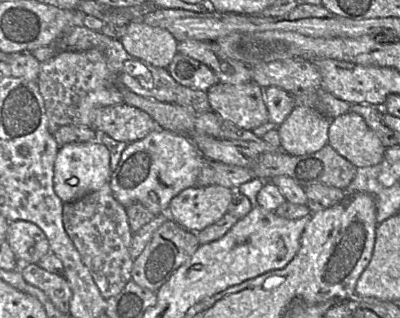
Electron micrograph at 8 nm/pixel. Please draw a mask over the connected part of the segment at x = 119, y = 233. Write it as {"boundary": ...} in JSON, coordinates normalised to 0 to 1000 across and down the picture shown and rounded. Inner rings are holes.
{"boundary":[[[270,579],[183,635],[160,638],[158,711],[220,843],[255,934],[268,943],[303,918],[328,881],[333,814],[325,770],[333,733],[315,654],[300,642]]]}

